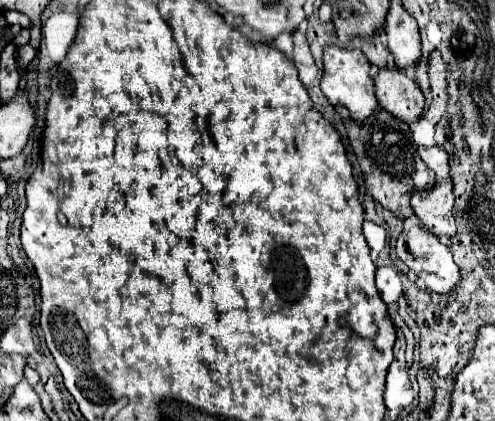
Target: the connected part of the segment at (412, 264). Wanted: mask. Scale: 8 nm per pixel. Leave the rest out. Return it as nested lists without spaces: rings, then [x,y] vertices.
[[[415,225],[409,233],[401,233],[397,239],[397,257],[417,275],[425,281],[427,289],[431,293],[451,293],[455,289],[455,283],[461,279],[459,267],[453,261],[451,249],[443,245],[433,233],[425,231],[421,225]]]

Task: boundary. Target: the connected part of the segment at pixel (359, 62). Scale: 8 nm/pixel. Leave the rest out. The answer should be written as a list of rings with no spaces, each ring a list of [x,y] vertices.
[[[329,45],[323,49],[323,77],[321,77],[321,91],[329,99],[331,105],[345,105],[351,111],[351,119],[363,123],[373,111],[379,109],[373,77],[369,73],[371,65],[359,49],[341,49]]]

